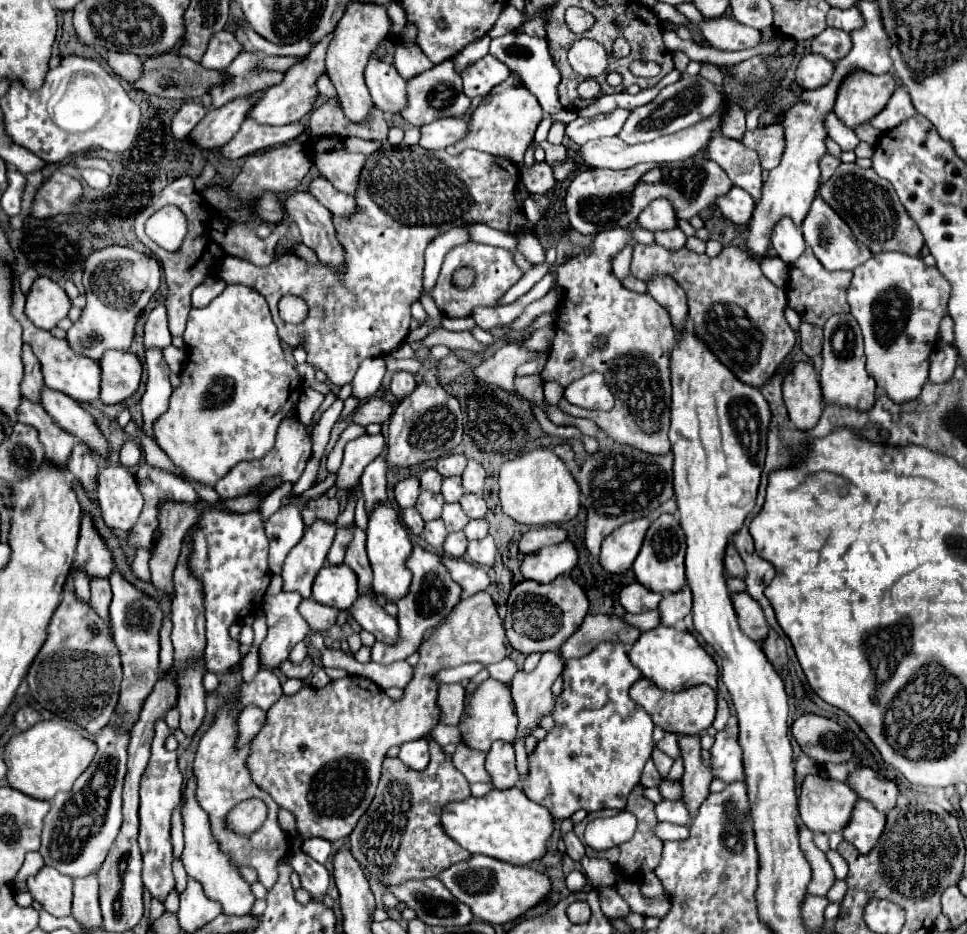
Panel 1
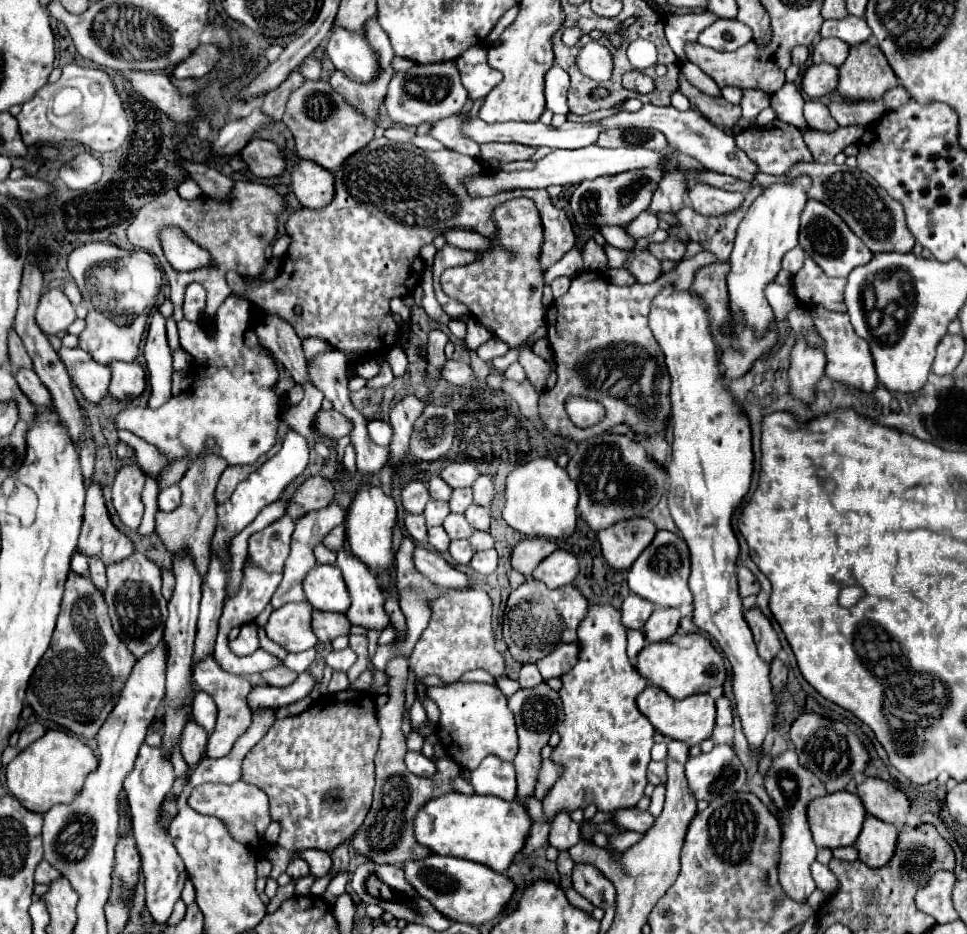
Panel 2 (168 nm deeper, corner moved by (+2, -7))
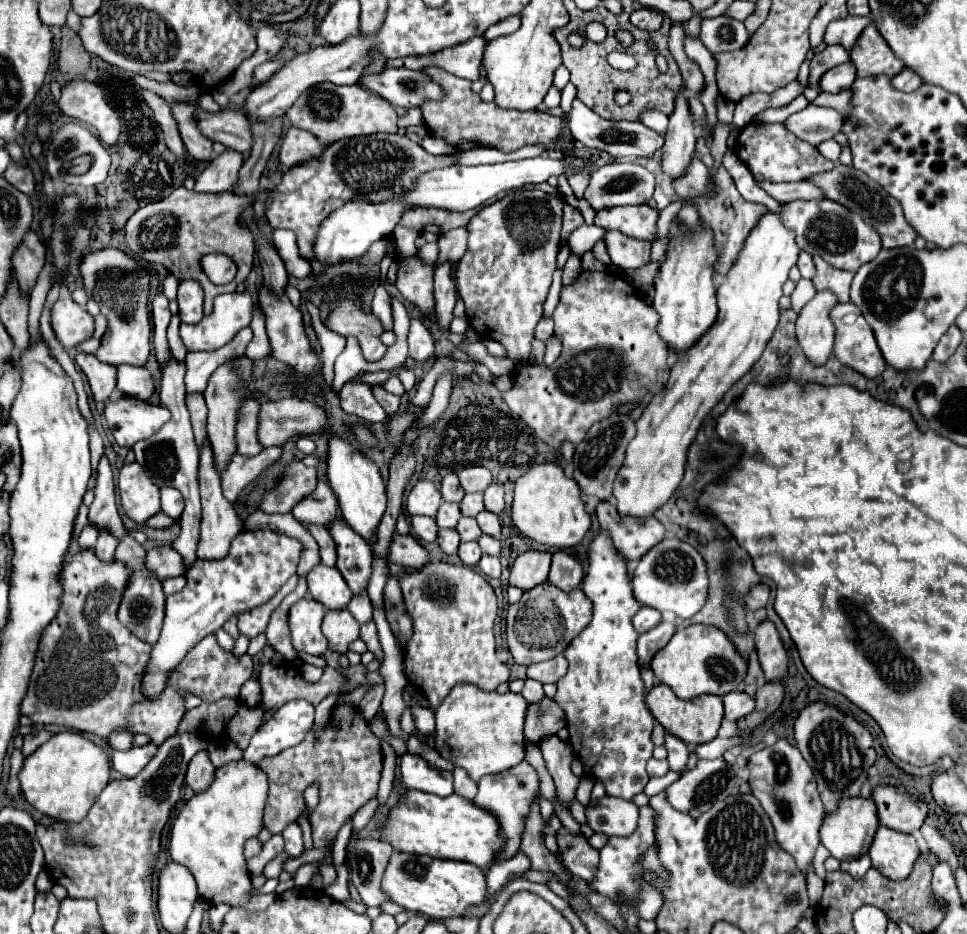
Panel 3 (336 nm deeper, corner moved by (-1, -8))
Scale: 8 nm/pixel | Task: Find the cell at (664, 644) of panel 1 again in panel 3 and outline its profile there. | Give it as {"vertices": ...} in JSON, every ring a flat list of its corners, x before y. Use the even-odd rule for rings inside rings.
{"vertices":[[691,624,685,630,677,630,669,644,655,654,651,670,659,682,669,684,679,698,691,700,701,694,725,696,737,690,747,676,747,662,723,630,707,624]]}

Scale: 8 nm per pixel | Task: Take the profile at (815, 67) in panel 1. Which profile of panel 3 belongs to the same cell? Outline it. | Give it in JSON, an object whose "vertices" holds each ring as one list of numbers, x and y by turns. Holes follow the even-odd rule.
{"vertices":[[845,62,839,68,831,68,831,72,825,72,823,80,819,82,819,88,823,92,837,94,841,90,851,88,851,84,855,82,855,78,857,78,857,70,855,70,853,62]]}

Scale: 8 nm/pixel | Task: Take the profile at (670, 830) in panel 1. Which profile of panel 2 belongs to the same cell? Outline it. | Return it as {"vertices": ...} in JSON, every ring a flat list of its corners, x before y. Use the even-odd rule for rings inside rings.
{"vertices":[[628,831,628,833,622,833,622,835,612,835,612,837,610,837,610,843,612,843,618,851,626,851,626,849,630,849,632,845,640,843,642,837,644,837,644,833]]}

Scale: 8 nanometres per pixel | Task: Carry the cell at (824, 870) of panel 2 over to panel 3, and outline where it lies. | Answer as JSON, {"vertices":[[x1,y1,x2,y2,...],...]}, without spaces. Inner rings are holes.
{"vertices":[[819,846,817,852,815,852,815,858,813,858,813,864,815,864,815,872,825,878,825,868,823,868,823,862,829,858,829,850,825,846]]}

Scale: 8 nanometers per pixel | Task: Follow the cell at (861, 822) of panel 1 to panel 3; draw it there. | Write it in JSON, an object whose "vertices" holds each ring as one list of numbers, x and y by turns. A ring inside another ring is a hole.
{"vertices":[[879,826,869,850,873,868,891,880,905,880,919,854,921,850,911,834,901,834,883,826]]}

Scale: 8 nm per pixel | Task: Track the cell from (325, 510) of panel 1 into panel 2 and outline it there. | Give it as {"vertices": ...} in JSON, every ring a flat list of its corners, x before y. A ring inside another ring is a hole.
{"vertices":[[310,477,290,499,288,515,292,519,300,519,306,513,326,509,334,501,334,485,326,477]]}

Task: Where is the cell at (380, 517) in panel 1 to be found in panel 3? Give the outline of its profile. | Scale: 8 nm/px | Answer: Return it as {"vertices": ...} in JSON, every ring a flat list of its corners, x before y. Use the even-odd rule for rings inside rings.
{"vertices":[[331,436,327,448,327,480,337,496,343,518,347,518,351,528,355,528,355,532,359,532,363,538,371,538,373,530,379,526,383,508,387,506,385,482,379,474,377,464,365,458,349,440,341,436]]}

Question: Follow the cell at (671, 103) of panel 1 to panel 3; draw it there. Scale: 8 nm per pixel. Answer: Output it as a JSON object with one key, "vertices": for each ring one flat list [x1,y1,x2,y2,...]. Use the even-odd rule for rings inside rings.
{"vertices":[[579,98,573,100,571,112,567,114,567,122,569,122,569,130,573,134,575,140,579,140,581,144,595,148,595,150,603,150,615,158,631,158,631,156,651,156,655,154,661,146,663,146,663,136,649,130,647,126,643,126,641,122,611,122,611,120,603,120,599,116,595,116,593,110,589,110]]}

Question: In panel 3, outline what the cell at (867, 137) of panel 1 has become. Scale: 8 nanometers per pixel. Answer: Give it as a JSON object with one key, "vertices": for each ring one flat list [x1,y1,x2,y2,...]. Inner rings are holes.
{"vertices":[[843,90,843,92,839,92,839,94,827,94,827,92,821,92,821,94,813,100,813,104,835,108,835,110,841,112,843,116,847,116,847,114,851,112,851,104,849,104,849,100,851,100,851,90]]}

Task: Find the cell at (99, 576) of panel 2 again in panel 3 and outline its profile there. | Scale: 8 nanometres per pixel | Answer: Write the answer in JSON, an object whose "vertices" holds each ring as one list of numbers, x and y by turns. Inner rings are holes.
{"vertices":[[99,530,95,552,99,552,101,560,113,560,113,552,115,552,117,544,119,544,119,540,109,530]]}

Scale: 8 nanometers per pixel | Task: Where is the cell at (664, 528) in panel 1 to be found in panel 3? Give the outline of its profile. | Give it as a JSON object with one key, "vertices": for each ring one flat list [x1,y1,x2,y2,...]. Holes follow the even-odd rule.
{"vertices":[[665,538,655,544,639,562,633,572,633,596,649,608,659,612,673,612,675,616,687,620,695,616,707,602,709,576,707,564,701,554,687,542,679,538]]}

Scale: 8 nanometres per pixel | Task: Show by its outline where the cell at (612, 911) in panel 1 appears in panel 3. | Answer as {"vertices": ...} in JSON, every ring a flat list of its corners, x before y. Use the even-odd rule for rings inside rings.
{"vertices":[[567,828,557,832,557,846,557,852,563,858,563,866,571,874,589,882,595,874,595,868,599,866,599,852,591,848,583,836,571,834]]}

